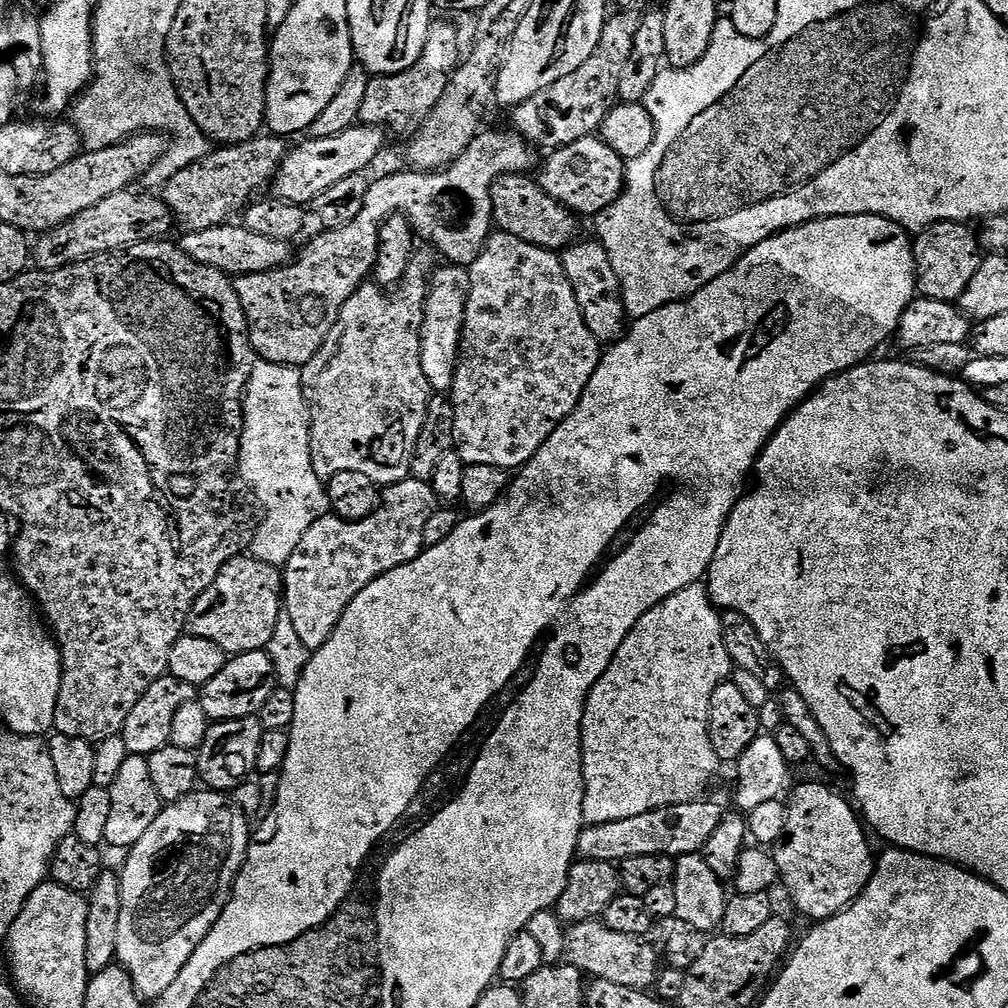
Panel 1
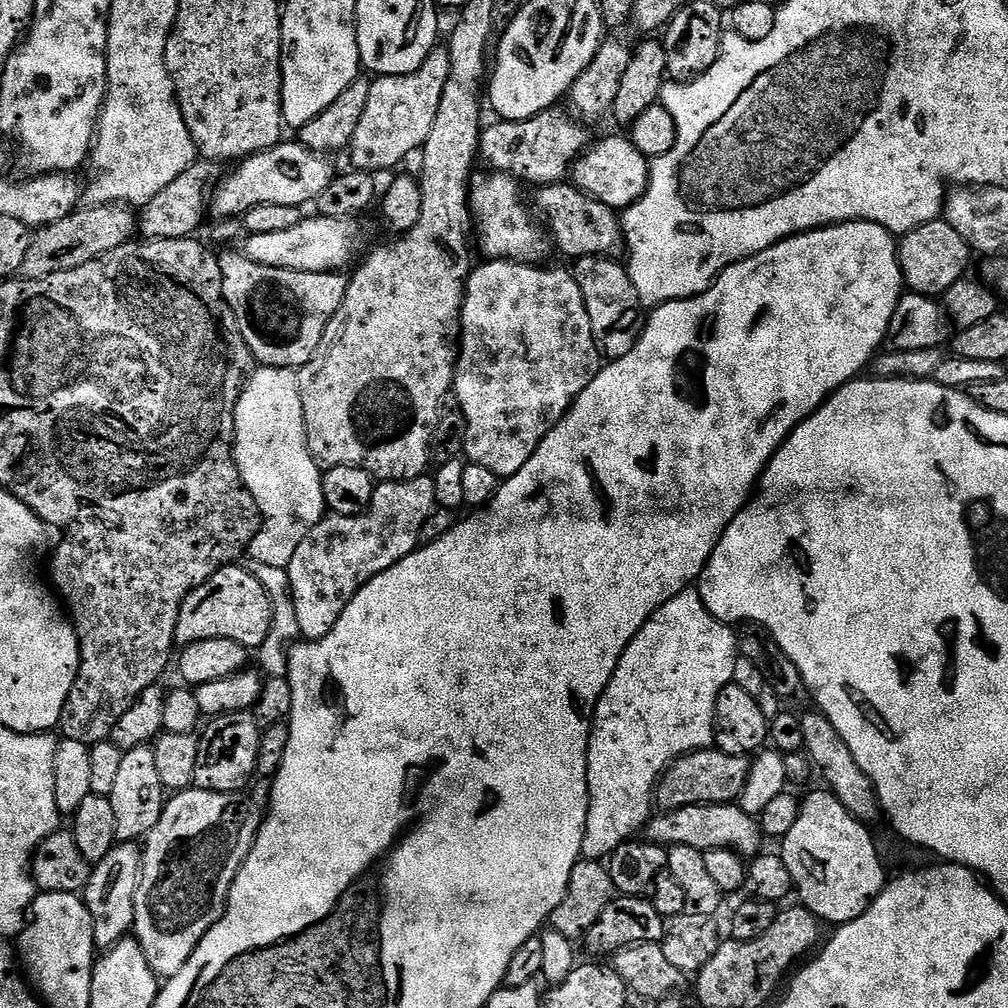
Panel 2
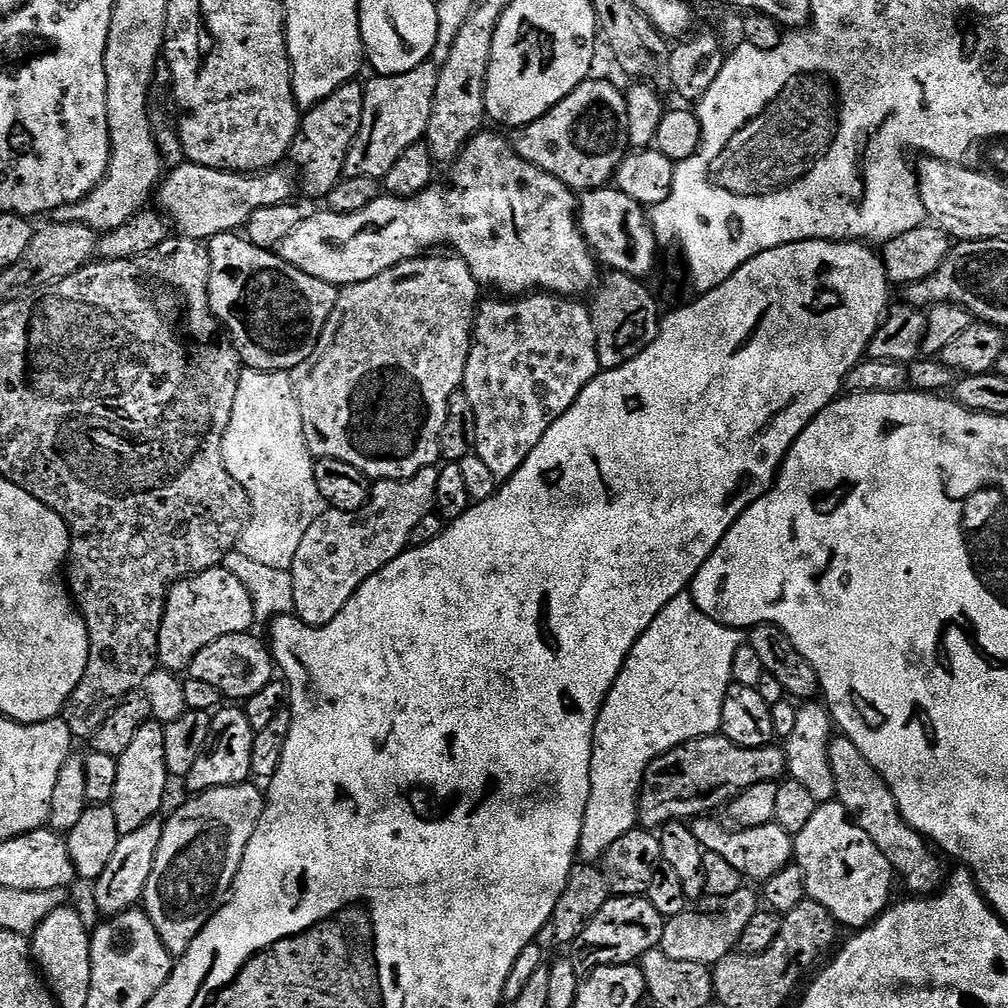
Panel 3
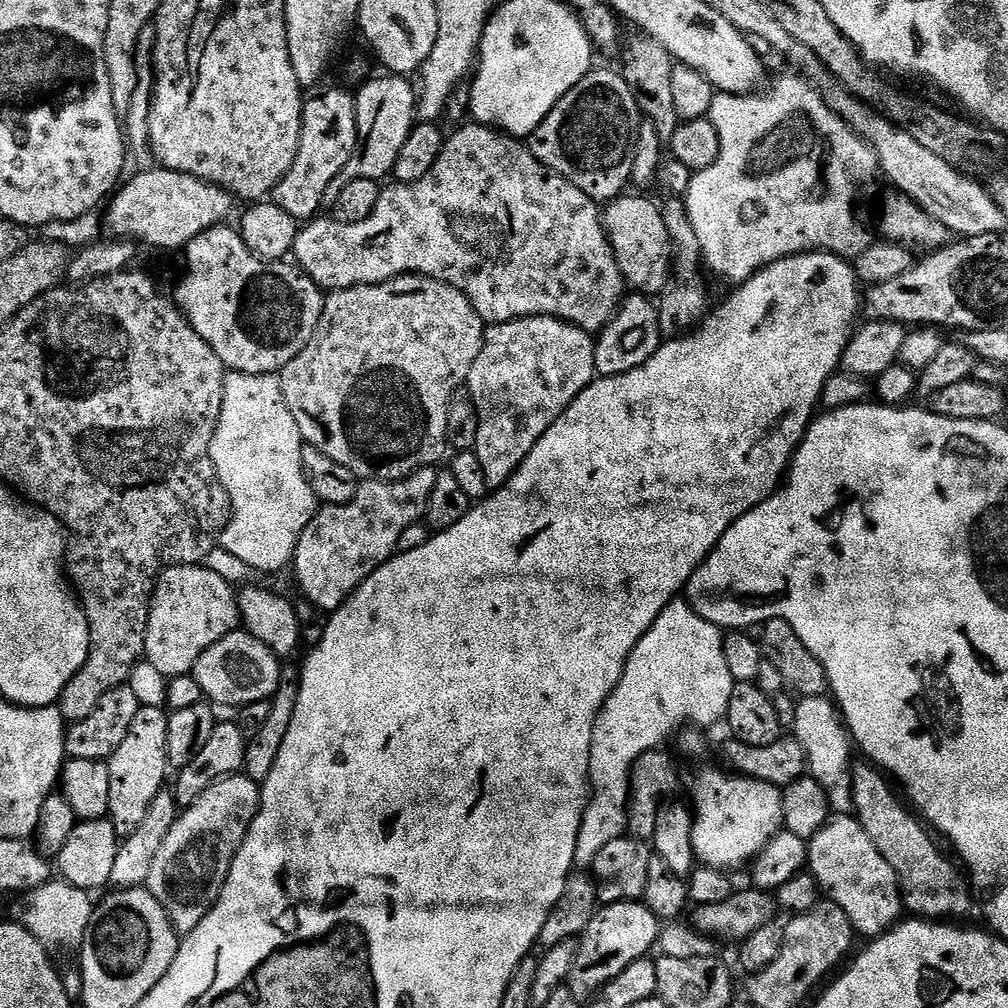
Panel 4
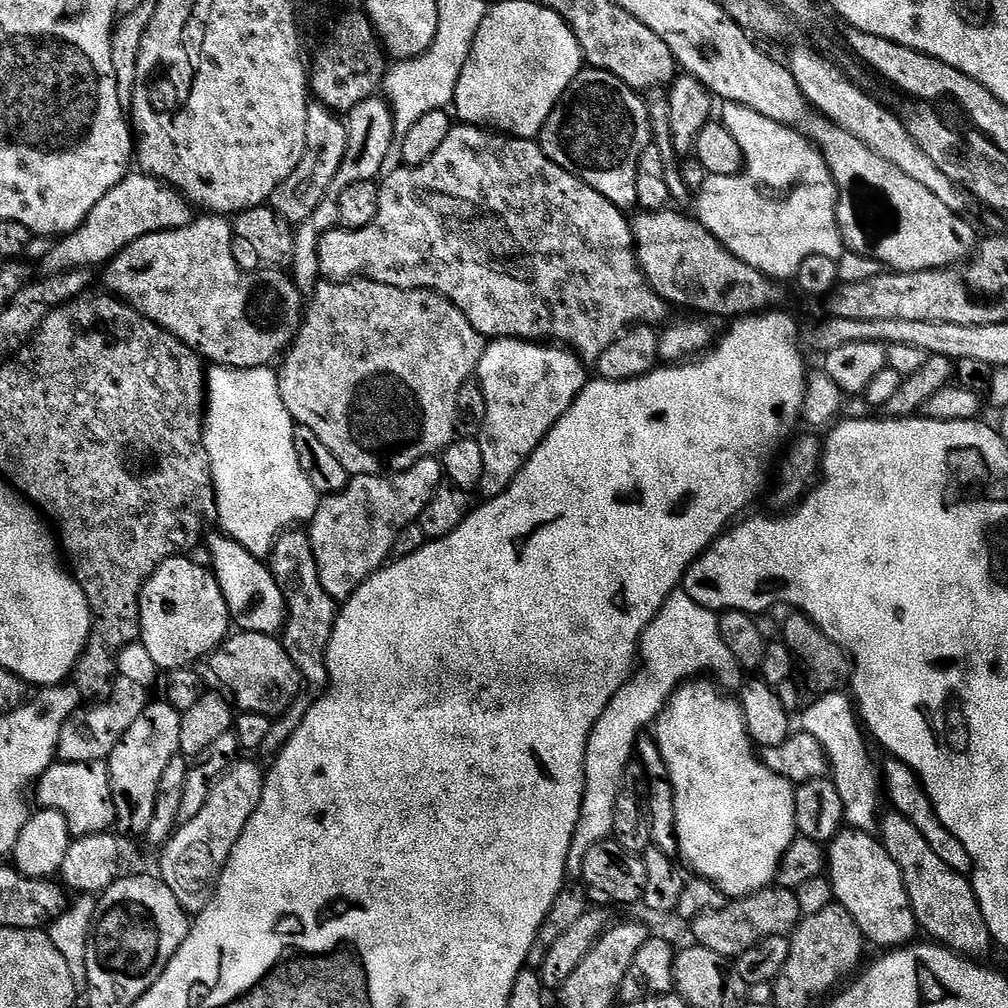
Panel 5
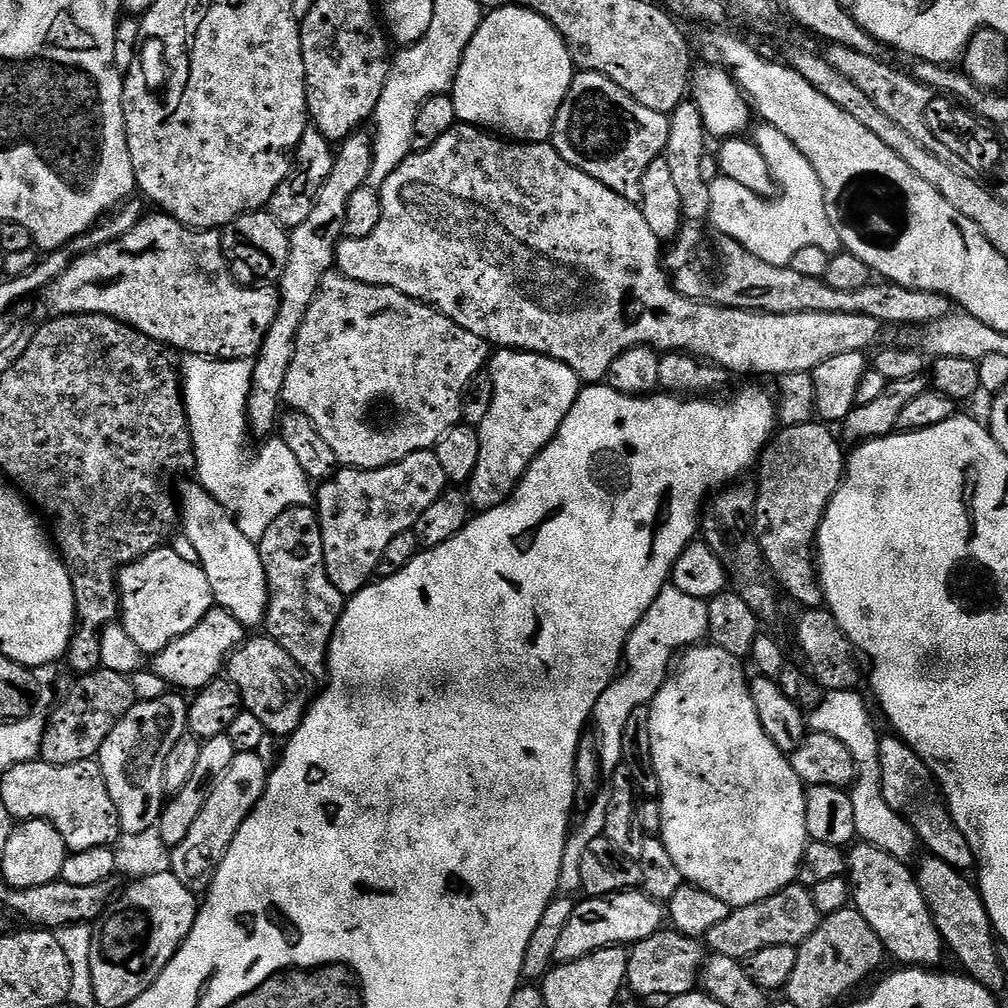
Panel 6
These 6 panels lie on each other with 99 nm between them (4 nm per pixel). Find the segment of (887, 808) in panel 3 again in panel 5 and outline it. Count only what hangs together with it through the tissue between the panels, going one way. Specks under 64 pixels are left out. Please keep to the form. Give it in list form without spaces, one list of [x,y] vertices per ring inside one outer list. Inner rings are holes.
[[[895,810],[883,813],[878,825],[878,839],[902,870],[902,882],[906,886],[917,925],[923,931],[925,928],[935,943],[952,952],[969,958],[984,958],[980,956],[994,948],[994,941],[990,926],[986,926],[986,918],[982,918],[982,906],[972,889],[971,879],[946,866],[946,862],[942,862],[934,854],[933,847],[922,838],[918,827]]]

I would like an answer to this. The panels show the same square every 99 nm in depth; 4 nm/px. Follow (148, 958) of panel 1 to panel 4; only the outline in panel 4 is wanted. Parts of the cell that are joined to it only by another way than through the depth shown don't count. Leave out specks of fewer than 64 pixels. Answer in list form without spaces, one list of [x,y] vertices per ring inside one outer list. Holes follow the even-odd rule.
[[[247,774],[225,776],[217,784],[211,784],[189,808],[183,809],[174,826],[170,826],[162,842],[162,850],[158,850],[158,858],[154,858],[150,866],[146,887],[153,898],[166,910],[168,920],[177,933],[193,932],[202,922],[202,918],[206,918],[209,910],[216,905],[230,866],[260,809],[260,790],[261,785],[250,779]]]

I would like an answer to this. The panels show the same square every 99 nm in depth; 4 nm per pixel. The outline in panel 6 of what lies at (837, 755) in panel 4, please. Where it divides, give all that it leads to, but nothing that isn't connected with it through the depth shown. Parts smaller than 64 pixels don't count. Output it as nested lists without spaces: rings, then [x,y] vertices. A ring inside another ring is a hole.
[[[859,691],[851,692],[828,692],[825,700],[817,706],[813,712],[807,717],[809,729],[813,732],[825,732],[834,738],[838,738],[838,742],[842,742],[842,746],[846,746],[846,750],[850,750],[850,754],[856,763],[856,780],[851,786],[850,795],[854,802],[854,826],[856,827],[857,837],[863,843],[873,844],[878,850],[882,850],[886,854],[890,854],[894,858],[908,862],[911,856],[918,849],[918,841],[915,830],[908,823],[907,819],[901,813],[895,812],[886,804],[885,798],[882,796],[882,786],[880,779],[882,778],[882,770],[879,766],[879,742],[881,733],[876,733],[876,728],[872,725],[872,716],[868,713],[868,704],[860,697]]]

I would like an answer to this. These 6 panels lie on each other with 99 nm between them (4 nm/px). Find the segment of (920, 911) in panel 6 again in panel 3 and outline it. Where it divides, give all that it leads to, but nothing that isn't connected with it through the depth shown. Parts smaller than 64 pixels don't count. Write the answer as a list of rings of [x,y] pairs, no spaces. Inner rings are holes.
[[[824,802],[821,803],[814,810],[814,818],[810,818],[810,822],[806,822],[806,826],[802,826],[800,832],[795,833],[794,836],[794,862],[802,870],[804,881],[806,882],[806,896],[807,899],[818,902],[826,908],[828,913],[835,918],[837,925],[843,926],[844,924],[851,930],[859,930],[869,927],[872,921],[877,920],[884,911],[889,907],[892,896],[892,880],[894,881],[894,873],[890,862],[886,858],[886,854],[882,854],[882,850],[878,850],[878,846],[874,846],[874,842],[870,842],[870,834],[866,834],[866,830],[862,830],[854,823],[848,811],[839,804],[839,802]]]

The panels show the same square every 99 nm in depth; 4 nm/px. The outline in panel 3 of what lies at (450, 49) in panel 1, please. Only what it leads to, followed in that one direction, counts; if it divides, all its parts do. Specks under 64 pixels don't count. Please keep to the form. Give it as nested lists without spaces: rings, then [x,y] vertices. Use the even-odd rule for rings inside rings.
[[[425,62],[406,74],[373,75],[372,81],[367,81],[362,126],[350,146],[350,154],[346,154],[345,176],[383,181],[390,166],[402,158],[402,150],[421,143],[427,137],[430,110],[434,106],[434,90],[439,77],[439,67],[435,63]]]

